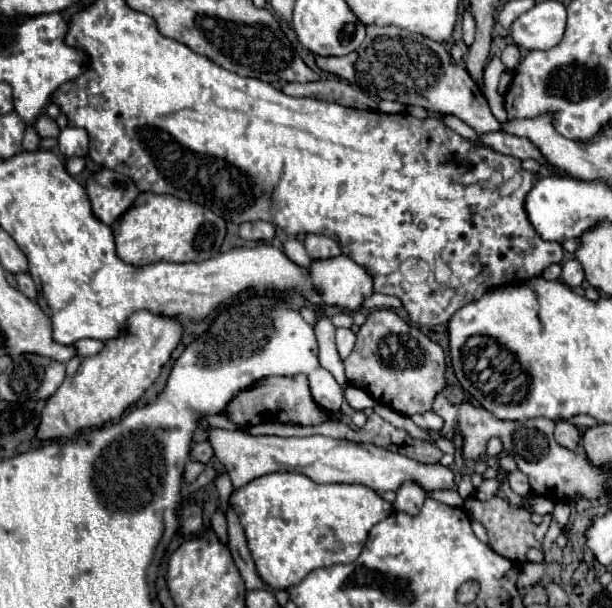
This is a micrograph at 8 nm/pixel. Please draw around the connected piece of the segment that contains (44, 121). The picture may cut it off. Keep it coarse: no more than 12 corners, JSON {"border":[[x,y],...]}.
{"border":[[46,114],[36,118],[36,132],[42,138],[58,136],[60,128]]}

